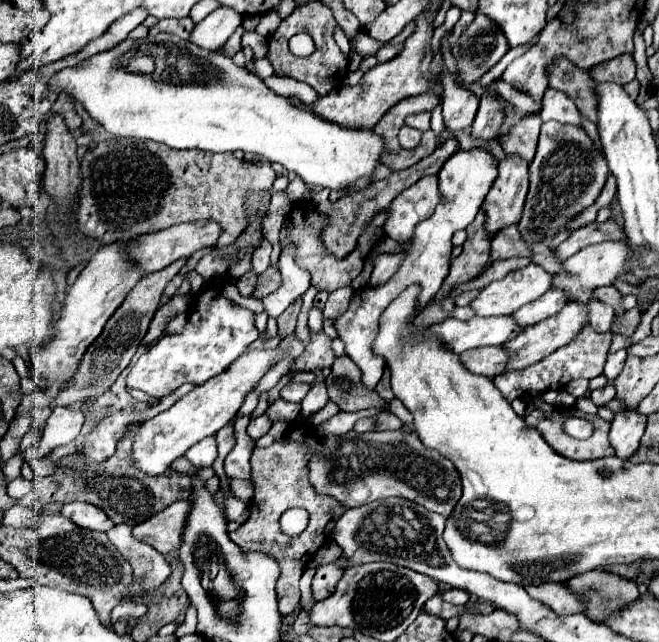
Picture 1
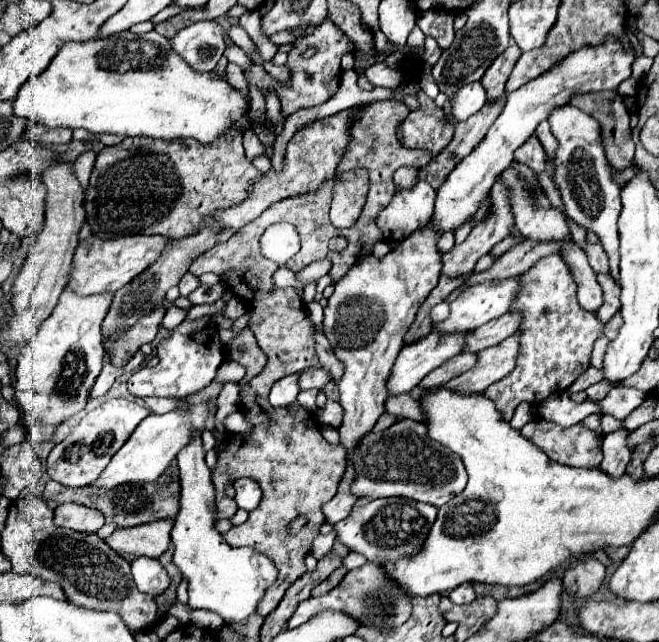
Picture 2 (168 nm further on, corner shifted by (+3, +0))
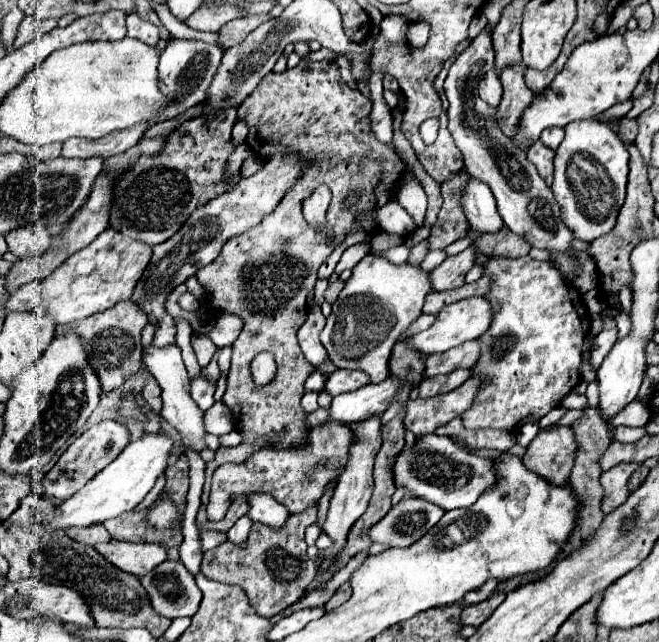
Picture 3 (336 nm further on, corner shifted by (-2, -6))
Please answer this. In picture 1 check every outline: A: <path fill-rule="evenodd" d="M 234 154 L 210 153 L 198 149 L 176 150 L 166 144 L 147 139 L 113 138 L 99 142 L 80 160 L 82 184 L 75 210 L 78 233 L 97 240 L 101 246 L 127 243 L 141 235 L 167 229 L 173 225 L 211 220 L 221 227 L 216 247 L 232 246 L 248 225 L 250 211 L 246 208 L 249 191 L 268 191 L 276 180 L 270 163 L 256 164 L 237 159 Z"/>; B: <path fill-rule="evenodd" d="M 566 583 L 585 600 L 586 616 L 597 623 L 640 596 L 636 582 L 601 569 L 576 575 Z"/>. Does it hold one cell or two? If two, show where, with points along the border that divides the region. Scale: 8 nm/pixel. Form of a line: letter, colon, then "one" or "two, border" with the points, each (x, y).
A: one
B: one

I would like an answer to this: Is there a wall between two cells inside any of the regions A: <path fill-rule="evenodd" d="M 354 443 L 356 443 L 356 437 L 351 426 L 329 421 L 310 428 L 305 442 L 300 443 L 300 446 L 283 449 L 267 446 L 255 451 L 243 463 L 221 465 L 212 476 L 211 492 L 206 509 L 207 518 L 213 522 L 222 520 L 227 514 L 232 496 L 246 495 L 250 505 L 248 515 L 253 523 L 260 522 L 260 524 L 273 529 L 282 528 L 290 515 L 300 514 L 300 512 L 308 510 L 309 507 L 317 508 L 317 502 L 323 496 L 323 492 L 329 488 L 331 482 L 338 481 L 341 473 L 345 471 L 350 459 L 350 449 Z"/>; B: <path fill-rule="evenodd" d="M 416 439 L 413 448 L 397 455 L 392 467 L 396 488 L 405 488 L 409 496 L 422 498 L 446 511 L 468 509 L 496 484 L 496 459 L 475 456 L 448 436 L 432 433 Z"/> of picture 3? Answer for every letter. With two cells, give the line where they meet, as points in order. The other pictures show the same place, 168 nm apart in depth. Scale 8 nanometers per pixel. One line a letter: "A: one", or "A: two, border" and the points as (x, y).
A: two, border (246, 495), (256, 492), (268, 493), (280, 502), (290, 514)
B: one

